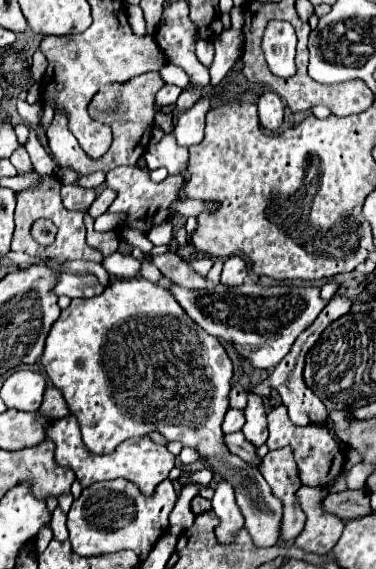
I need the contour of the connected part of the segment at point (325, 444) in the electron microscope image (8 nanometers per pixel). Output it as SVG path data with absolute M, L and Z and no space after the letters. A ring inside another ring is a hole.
M279 404L275 406L269 414L267 414L267 424L269 424L269 438L265 442L265 446L269 450L277 450L277 448L285 448L289 446L293 450L295 462L297 462L297 470L299 470L299 480L303 486L319 486L319 488L327 488L333 480L331 480L331 472L335 466L335 458L337 458L337 476L343 470L345 464L345 456L343 450L339 446L339 442L331 436L331 430L327 424L307 424L307 426L297 426L289 420L287 414L287 406Z

